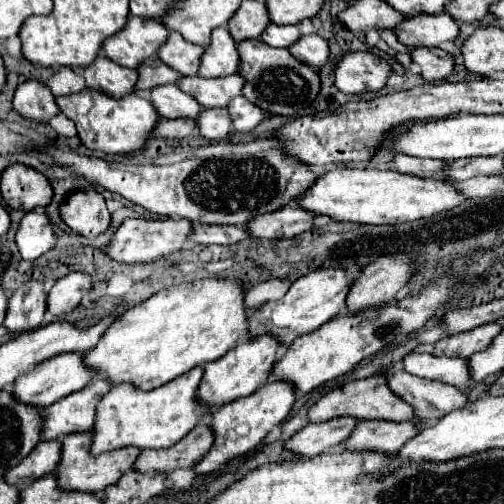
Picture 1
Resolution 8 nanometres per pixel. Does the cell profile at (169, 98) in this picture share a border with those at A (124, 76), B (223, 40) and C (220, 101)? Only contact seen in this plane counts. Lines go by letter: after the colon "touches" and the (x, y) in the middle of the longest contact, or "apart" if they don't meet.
A: apart
B: apart
C: touches (188, 94)

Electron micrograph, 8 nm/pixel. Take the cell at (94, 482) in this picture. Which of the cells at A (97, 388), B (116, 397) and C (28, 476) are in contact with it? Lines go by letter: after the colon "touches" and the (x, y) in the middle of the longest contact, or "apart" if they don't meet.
A: touches (76, 432)
B: touches (110, 450)
C: touches (61, 455)

